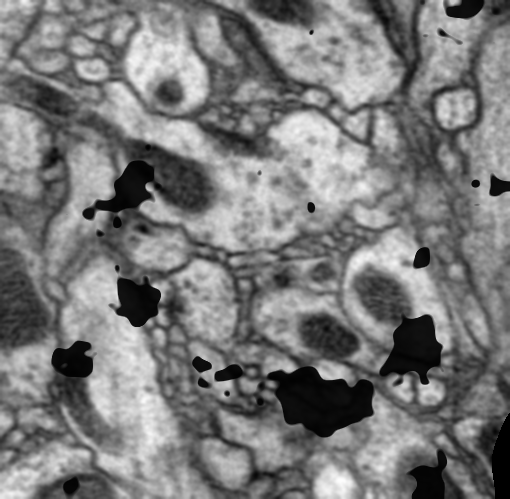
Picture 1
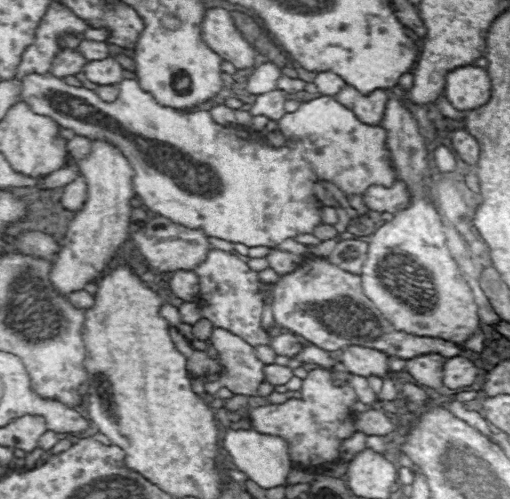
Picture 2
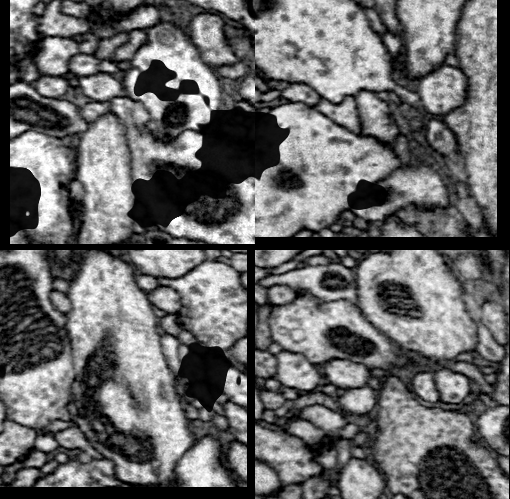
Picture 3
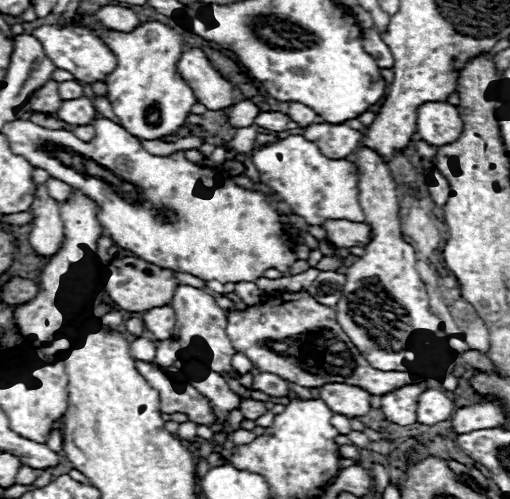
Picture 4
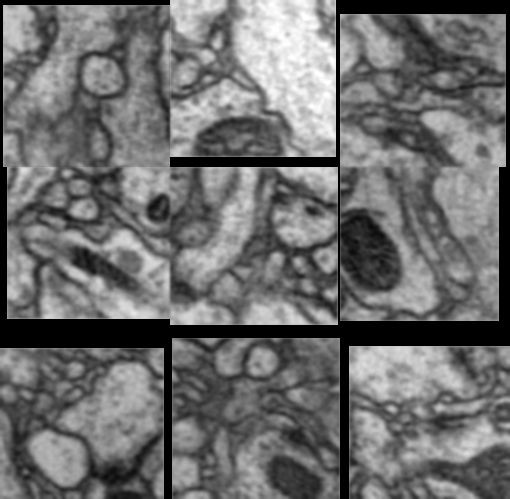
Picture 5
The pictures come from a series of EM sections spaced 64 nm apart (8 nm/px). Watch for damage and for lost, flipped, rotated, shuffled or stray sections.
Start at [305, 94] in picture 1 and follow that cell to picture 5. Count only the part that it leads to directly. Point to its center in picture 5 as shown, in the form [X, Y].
[474, 69]

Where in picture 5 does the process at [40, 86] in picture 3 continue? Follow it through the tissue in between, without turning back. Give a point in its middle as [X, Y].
[58, 197]

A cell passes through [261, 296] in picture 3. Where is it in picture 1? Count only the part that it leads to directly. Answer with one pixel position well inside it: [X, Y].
[246, 288]

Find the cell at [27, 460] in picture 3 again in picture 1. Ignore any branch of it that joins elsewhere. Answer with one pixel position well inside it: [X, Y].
[14, 438]

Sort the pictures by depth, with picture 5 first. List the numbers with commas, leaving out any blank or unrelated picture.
5, 4, 2, 1, 3

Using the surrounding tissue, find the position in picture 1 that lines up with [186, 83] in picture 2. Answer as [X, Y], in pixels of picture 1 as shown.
[175, 87]

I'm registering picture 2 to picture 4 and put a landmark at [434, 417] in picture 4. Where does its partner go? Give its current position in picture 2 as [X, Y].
[459, 383]

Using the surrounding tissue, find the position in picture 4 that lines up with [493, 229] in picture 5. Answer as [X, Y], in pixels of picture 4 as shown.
[506, 293]

